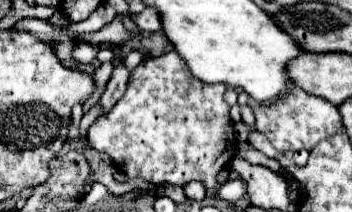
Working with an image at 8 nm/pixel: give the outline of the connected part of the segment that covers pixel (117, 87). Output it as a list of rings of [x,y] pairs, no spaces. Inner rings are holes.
[[[116,56],[116,58],[112,60],[112,66],[114,66],[114,68],[112,68],[112,76],[110,76],[108,84],[106,84],[106,90],[104,90],[102,98],[100,98],[100,104],[102,104],[102,108],[104,108],[104,114],[114,106],[116,100],[122,98],[122,94],[126,92],[128,78],[130,78],[128,68],[124,66],[124,58]]]

